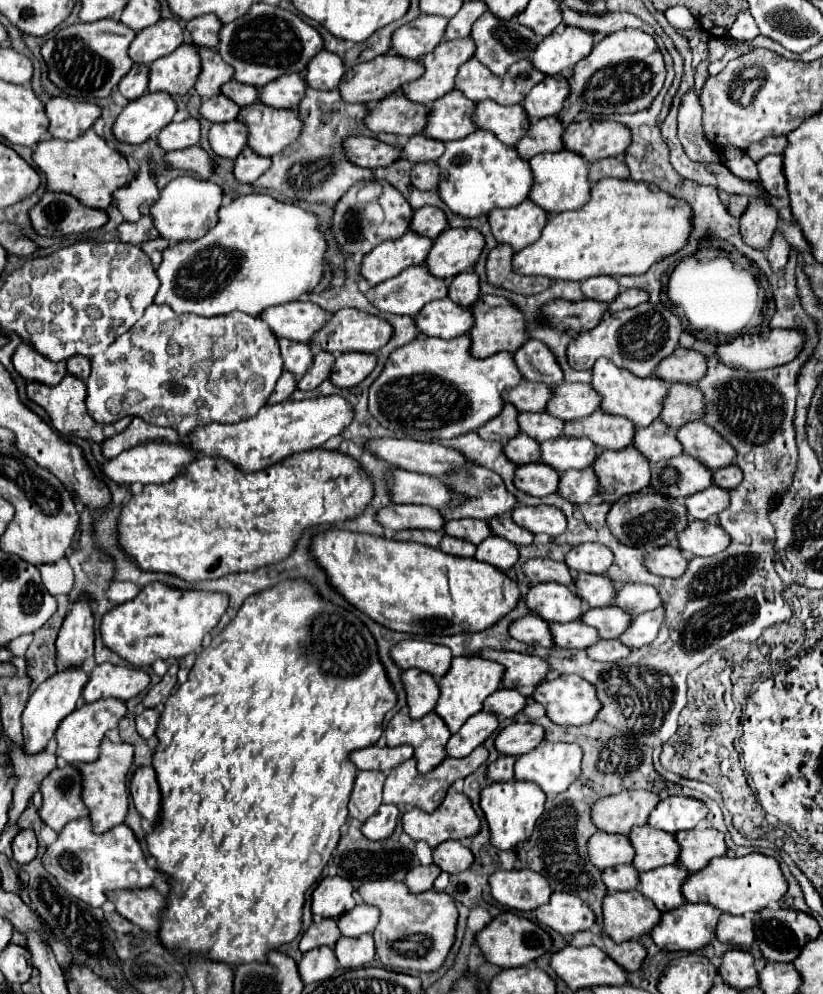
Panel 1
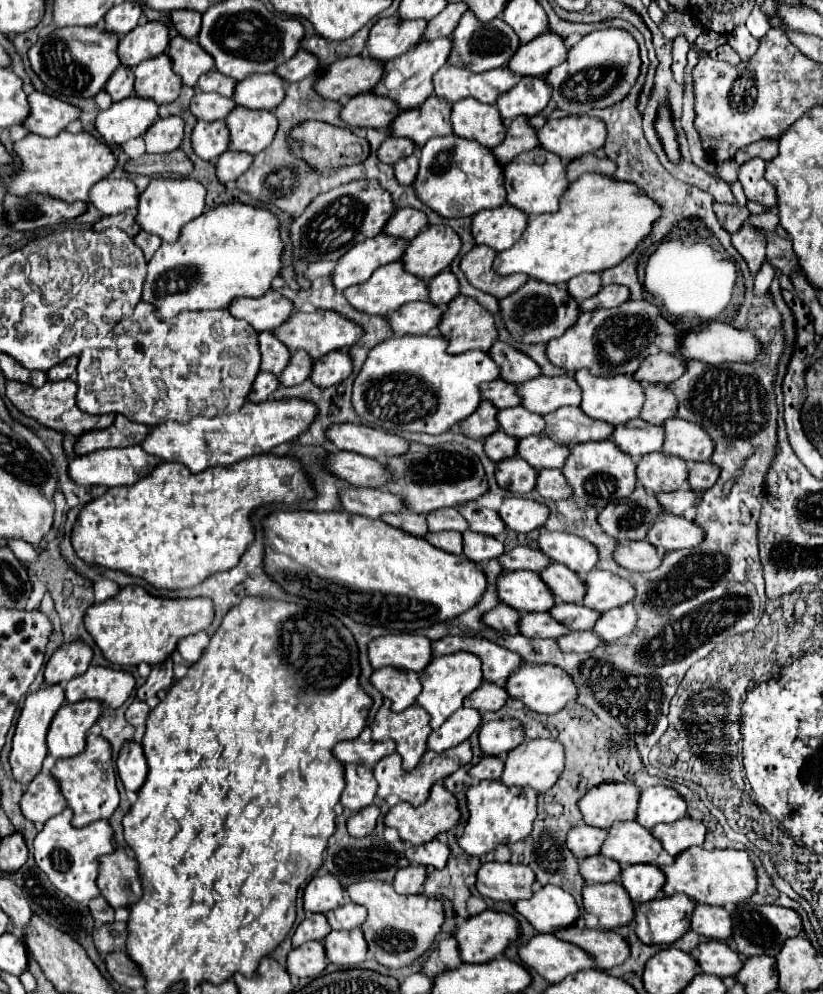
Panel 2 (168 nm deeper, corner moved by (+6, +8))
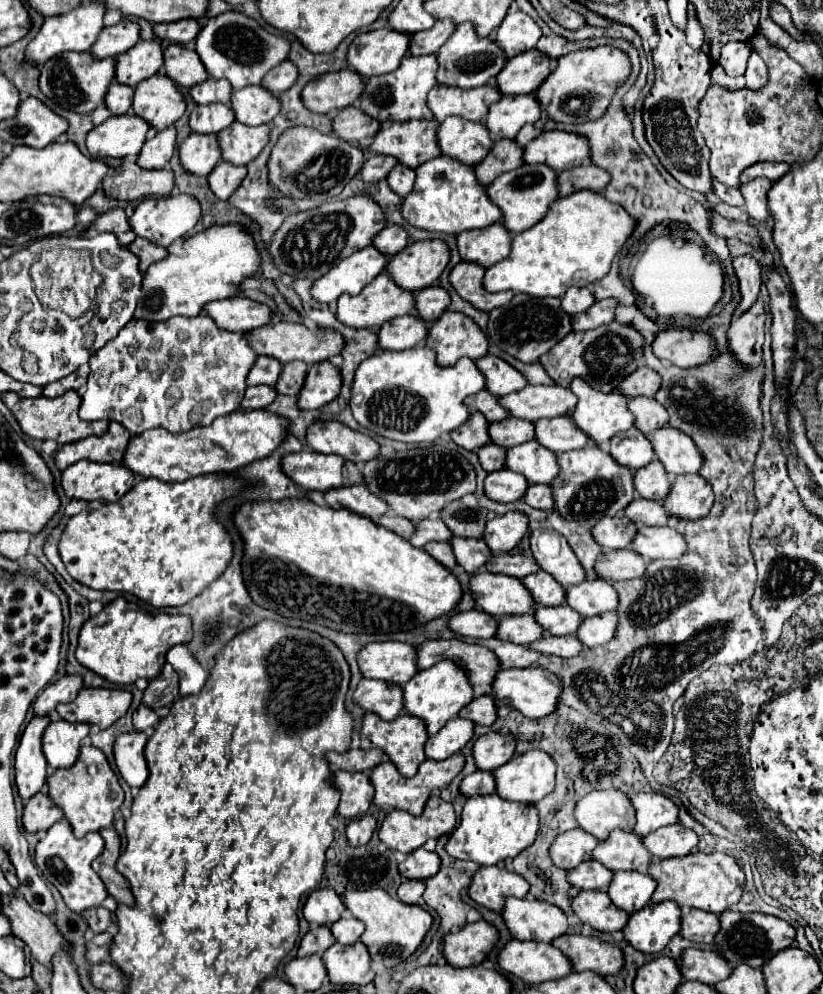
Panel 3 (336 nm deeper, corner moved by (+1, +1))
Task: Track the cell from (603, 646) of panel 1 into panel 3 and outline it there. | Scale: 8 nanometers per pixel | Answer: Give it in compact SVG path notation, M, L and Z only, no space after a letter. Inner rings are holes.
M545 634L539 642L533 642L531 648L535 652L541 654L553 654L553 656L561 656L561 658L573 658L581 652L583 644L575 638L575 636L567 636L567 638L559 638L559 636L549 636Z

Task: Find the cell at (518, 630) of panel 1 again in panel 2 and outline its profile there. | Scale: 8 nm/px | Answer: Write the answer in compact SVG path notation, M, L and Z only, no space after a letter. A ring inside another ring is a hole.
M500 603L484 615L484 623L504 635L518 635L518 617L520 613L514 611L514 607L506 607L506 603Z

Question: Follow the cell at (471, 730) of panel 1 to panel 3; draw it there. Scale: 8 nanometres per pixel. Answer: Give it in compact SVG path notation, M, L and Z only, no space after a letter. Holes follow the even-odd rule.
M459 716L451 718L451 722L447 722L439 734L425 742L425 756L431 760L445 760L451 754L457 754L471 740L473 728L475 724L471 720L463 720Z

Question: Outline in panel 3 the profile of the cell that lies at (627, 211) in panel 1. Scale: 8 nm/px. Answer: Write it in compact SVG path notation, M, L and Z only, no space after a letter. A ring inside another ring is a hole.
M579 190L567 198L557 198L541 222L511 240L511 254L485 270L483 286L489 292L511 290L535 298L561 298L569 286L583 288L603 278L633 228L635 220L599 192Z

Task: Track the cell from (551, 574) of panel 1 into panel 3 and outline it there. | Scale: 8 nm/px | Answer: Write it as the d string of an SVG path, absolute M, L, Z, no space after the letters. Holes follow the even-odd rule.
M493 554L485 562L485 570L513 578L525 578L527 574L537 572L539 566L533 562L533 558L525 558L521 554Z

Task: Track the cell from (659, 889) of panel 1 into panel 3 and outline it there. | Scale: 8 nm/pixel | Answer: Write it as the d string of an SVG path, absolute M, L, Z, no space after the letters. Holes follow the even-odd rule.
M615 872L607 890L611 902L629 914L641 910L651 900L653 892L653 878L641 872Z

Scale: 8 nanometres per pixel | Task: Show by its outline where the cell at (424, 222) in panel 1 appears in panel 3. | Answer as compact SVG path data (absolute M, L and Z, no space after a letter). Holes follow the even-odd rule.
M387 224L381 234L377 234L373 238L373 246L381 252L381 254L387 254L389 258L395 256L397 252L401 252L405 246L409 244L409 238L407 238L407 232L405 228L397 226L397 224Z

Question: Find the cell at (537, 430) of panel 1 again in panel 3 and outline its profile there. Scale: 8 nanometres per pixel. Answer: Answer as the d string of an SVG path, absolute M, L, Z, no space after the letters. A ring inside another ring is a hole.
M505 418L501 422L493 422L487 428L487 434L493 444L511 448L523 442L529 442L535 438L535 426L533 422L527 420L517 420L517 418Z

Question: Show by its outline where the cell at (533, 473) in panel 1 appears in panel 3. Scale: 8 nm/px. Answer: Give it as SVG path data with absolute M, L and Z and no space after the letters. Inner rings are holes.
M507 468L491 472L485 478L485 494L495 502L517 502L523 498L527 486L529 484L521 474Z

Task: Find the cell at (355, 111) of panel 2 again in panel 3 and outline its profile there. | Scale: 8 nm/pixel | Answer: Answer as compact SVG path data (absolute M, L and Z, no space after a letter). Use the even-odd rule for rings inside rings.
M357 106L343 108L333 116L333 134L351 144L357 144L361 138L373 136L379 128L381 124L375 118L367 118L367 114L357 110Z

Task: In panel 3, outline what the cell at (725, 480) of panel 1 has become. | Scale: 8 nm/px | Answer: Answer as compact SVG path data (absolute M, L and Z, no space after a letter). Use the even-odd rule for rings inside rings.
M681 474L673 480L673 486L663 500L663 508L671 518L699 520L709 514L715 494L711 484L699 474Z

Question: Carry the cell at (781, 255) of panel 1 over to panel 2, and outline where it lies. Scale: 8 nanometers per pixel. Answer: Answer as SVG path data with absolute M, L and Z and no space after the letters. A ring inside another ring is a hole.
M762 263L762 267L760 267L760 271L756 273L756 277L754 277L754 291L756 293L766 293L768 289L770 289L770 283L772 283L772 279L774 279L774 271L776 269L772 269L770 267L770 263Z

